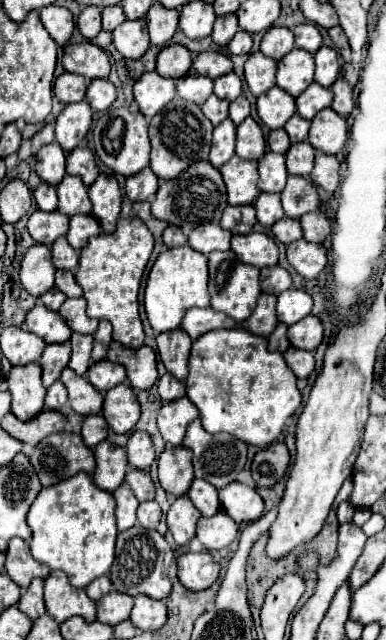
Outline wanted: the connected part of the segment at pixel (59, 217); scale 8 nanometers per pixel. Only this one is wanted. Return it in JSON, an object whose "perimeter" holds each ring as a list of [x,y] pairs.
{"perimeter":[[[36,210],[28,218],[28,230],[30,230],[30,236],[34,238],[34,242],[50,246],[56,238],[60,238],[60,236],[66,234],[68,220],[70,218],[64,216],[64,214],[60,214],[58,210],[54,210],[54,212]]]}

